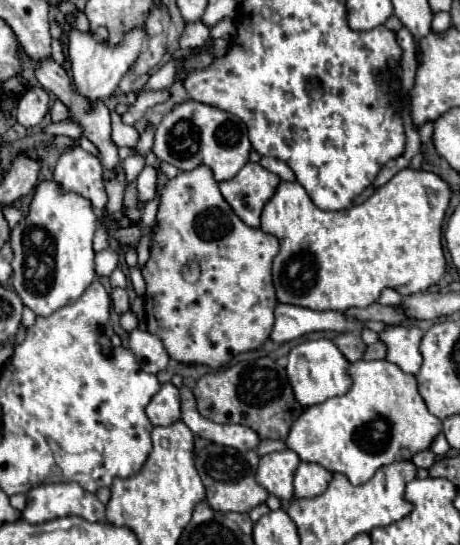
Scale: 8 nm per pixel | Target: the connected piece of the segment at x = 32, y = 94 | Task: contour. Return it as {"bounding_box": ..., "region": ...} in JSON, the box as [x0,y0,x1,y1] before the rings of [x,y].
{"bounding_box":[16,87,48,127],"region":[[[30,87],[26,93],[20,95],[16,109],[18,123],[24,127],[34,127],[48,113],[48,93],[40,87]]]}

